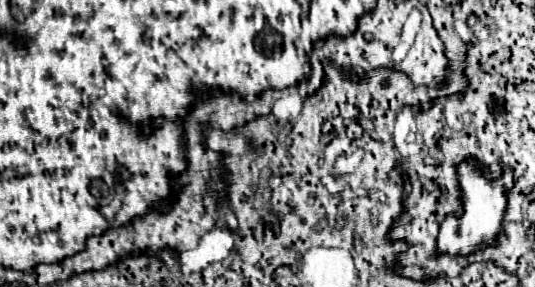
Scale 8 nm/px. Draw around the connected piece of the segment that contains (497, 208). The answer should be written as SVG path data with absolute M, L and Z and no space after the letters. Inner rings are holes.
M468 159L462 165L458 165L458 181L460 181L460 189L464 193L464 199L462 199L464 215L462 215L462 219L454 219L452 215L448 215L444 219L440 233L438 233L438 253L468 255L468 253L480 249L480 245L496 243L496 233L500 231L502 213L506 209L506 191L512 187L512 173L504 173L496 181L488 181L482 177L476 163L472 159Z

